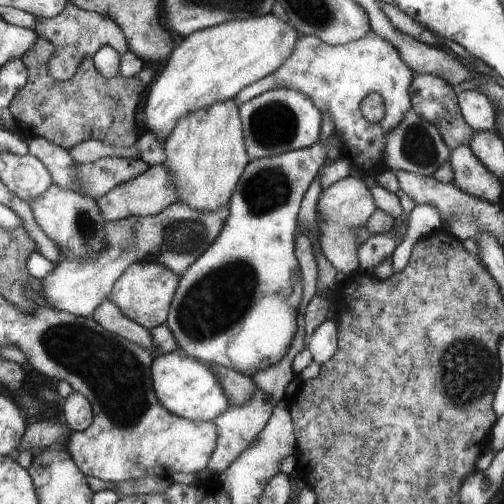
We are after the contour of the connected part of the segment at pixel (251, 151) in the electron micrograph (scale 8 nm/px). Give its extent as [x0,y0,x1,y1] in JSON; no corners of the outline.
[239,87,323,160]

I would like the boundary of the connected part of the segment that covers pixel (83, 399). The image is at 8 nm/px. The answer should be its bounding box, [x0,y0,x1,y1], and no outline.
[60,391,95,432]

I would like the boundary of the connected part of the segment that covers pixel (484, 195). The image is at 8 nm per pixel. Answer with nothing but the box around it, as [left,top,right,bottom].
[449,144,503,203]

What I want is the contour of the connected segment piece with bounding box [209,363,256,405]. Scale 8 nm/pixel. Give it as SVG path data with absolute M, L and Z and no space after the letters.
M210 363L209 368L212 373L215 373L216 381L219 381L220 387L226 393L227 400L230 404L244 404L255 390L256 384L254 384L250 377L243 376L221 365Z

